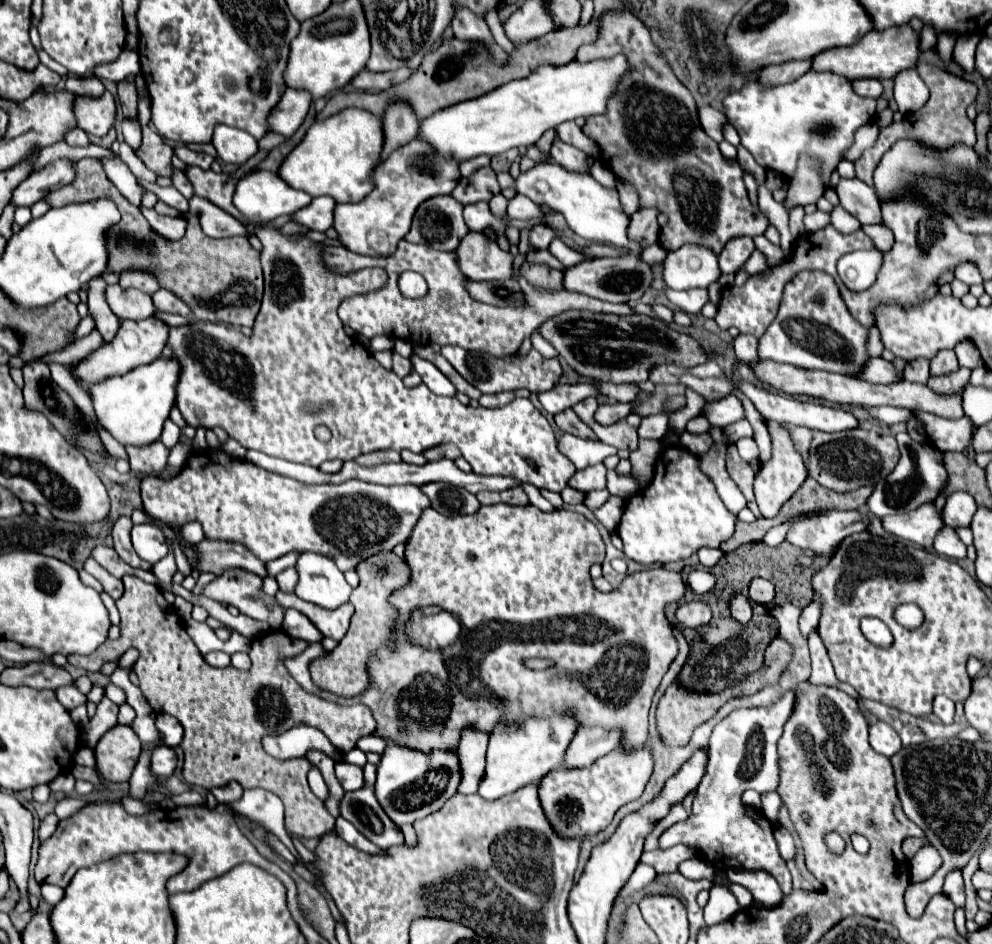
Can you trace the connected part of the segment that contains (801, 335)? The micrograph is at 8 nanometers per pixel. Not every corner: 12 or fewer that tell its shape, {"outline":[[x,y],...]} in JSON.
{"outline":[[832,276],[786,284],[760,358],[856,378],[868,328]]}

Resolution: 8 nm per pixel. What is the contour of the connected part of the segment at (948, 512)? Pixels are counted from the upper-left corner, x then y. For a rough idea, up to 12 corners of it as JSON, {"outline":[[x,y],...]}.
{"outline":[[966,492],[948,496],[942,520],[968,528],[976,502]]}

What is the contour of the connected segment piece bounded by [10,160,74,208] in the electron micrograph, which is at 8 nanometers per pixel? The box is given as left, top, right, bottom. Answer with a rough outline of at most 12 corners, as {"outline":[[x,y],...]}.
{"outline":[[72,162],[32,172],[12,192],[10,204],[32,206],[52,188],[72,182]]}

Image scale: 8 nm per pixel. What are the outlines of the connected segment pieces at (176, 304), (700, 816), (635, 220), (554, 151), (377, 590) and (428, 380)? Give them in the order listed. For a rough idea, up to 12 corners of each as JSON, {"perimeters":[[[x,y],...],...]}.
{"perimeters":[[[172,292],[152,294],[156,310],[188,316],[190,308]],[[794,692],[712,732],[688,820],[660,848],[764,870],[792,892],[772,822],[742,792],[778,786]],[[656,210],[634,212],[628,238],[642,248],[652,246],[660,232]],[[558,136],[550,154],[556,164],[568,170],[588,172],[586,154]],[[390,550],[356,566],[354,616],[314,684],[352,698],[370,688],[368,658],[398,610],[388,598],[408,576]],[[412,354],[412,368],[434,394],[456,396],[452,384],[432,362]]]}

